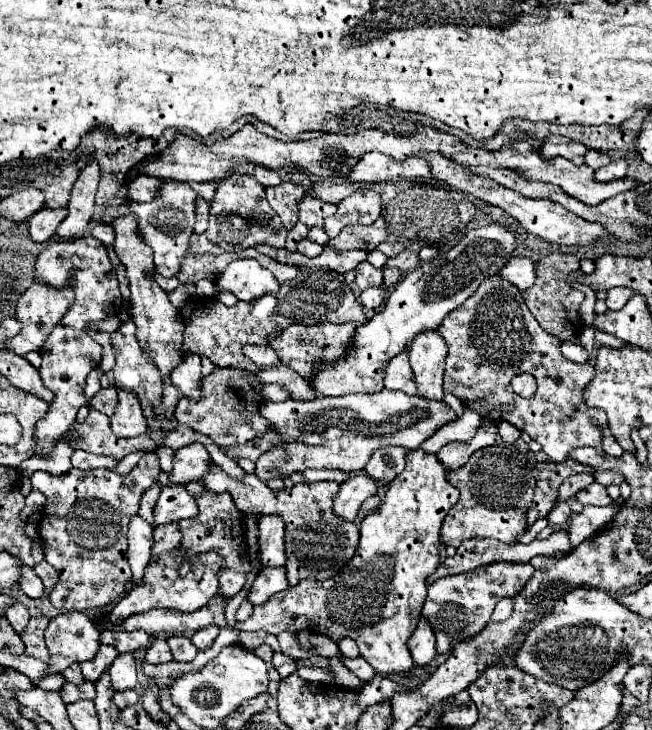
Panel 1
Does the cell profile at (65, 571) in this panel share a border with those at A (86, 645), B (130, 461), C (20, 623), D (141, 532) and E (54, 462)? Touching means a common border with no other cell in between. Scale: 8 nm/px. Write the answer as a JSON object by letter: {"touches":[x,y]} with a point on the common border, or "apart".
{"A":{"touches":[73,610]},"B":{"touches":[131,470]},"C":"apart","D":{"touches":[127,546]},"E":{"touches":[49,472]}}

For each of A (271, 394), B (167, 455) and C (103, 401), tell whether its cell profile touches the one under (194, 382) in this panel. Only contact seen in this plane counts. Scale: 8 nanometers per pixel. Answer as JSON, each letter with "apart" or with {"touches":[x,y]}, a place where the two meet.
{"A":"apart","B":"apart","C":"apart"}

